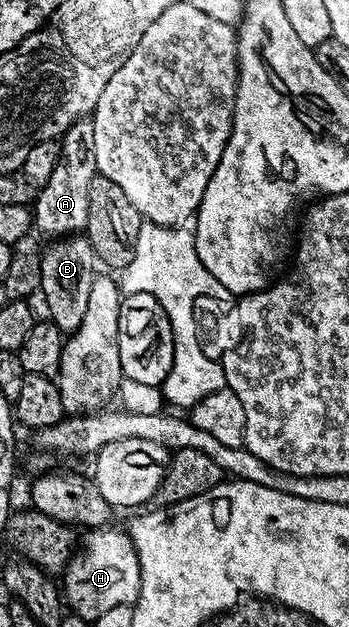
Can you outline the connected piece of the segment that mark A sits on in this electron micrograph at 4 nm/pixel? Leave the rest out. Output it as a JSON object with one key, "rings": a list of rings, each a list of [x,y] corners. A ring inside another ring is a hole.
{"rings":[[[90,119],[75,121],[59,141],[59,158],[49,183],[36,192],[33,202],[34,232],[44,233],[47,239],[62,239],[86,230],[89,219],[89,191],[96,184],[97,170],[93,155],[93,123]]]}

